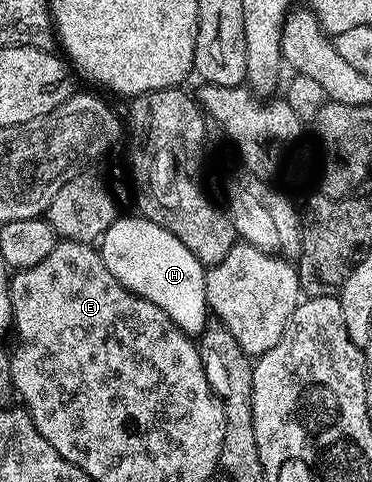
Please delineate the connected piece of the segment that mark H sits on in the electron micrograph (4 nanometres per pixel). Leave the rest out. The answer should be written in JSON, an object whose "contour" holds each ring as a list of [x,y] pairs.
{"contour":[[[118,216],[99,239],[101,259],[107,264],[107,272],[132,294],[163,308],[182,332],[199,336],[211,318],[205,291],[206,267],[166,226],[140,216],[132,217]]]}

